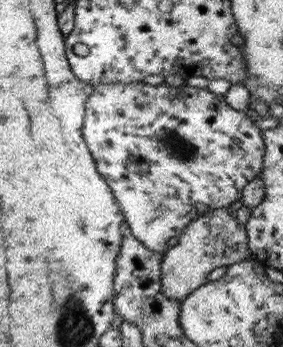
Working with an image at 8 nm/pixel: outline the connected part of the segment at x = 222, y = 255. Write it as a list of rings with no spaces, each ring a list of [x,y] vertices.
[[[227,208],[214,209],[204,216],[194,219],[182,233],[178,242],[167,249],[160,263],[160,289],[162,295],[180,303],[184,297],[197,287],[204,285],[208,273],[215,267],[229,266],[250,256],[247,249],[247,235],[244,225],[237,225],[235,214],[230,214]]]

